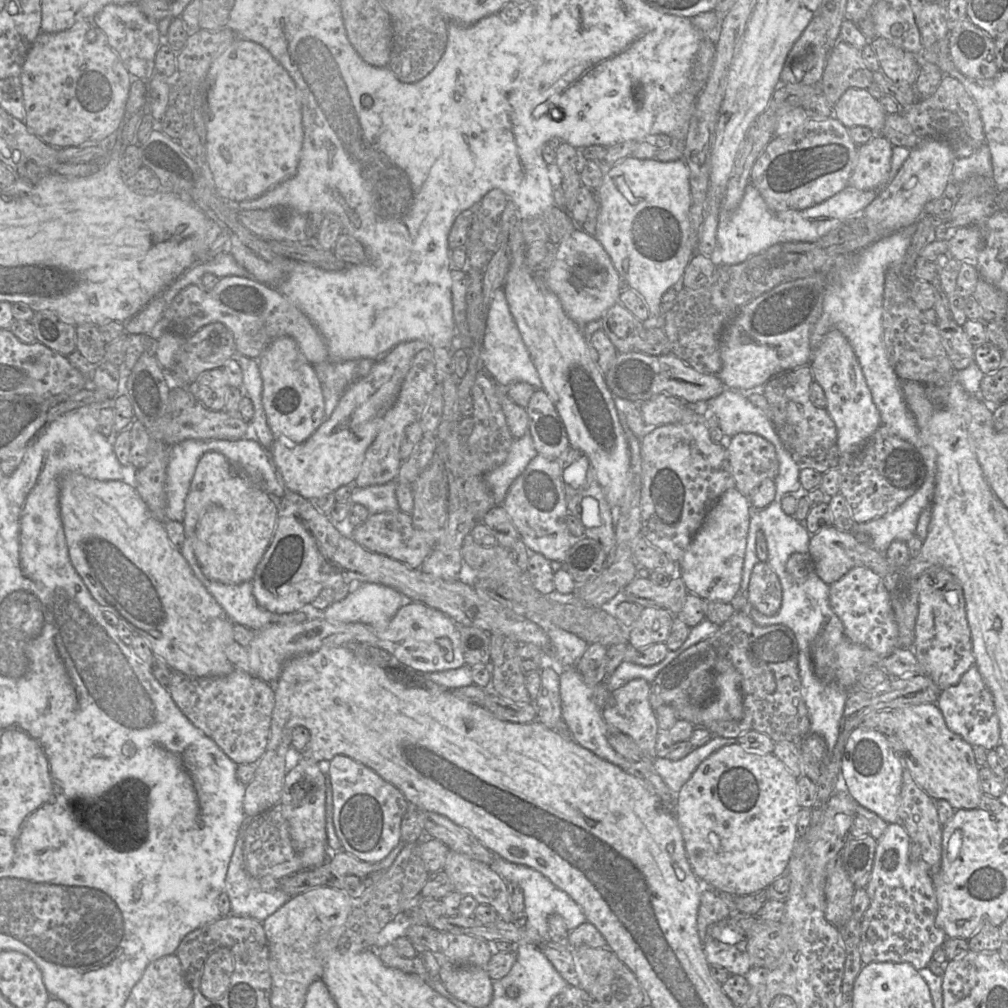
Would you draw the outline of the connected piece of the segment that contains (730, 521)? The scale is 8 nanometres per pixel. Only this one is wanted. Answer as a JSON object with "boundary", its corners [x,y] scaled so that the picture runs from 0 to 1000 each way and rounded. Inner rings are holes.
{"boundary":[[[730,483],[720,486],[701,508],[693,526],[688,531],[674,558],[676,570],[683,587],[698,595],[724,598],[734,585],[741,530],[745,515],[745,499]]]}

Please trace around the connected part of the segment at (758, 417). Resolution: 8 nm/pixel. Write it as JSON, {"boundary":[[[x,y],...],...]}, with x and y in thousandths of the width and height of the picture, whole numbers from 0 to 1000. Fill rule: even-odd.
{"boundary":[[[719,385],[713,392],[694,402],[694,405],[697,403],[709,409],[712,424],[721,436],[732,430],[749,430],[765,438],[768,443],[777,442],[760,410],[748,403],[737,388]]]}

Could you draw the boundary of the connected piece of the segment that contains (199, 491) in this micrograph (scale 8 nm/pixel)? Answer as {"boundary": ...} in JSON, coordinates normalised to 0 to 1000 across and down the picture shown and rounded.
{"boundary":[[[212,447],[201,450],[185,493],[182,521],[184,534],[188,536],[197,562],[206,574],[229,580],[250,575],[270,536],[276,516],[277,496],[232,466],[221,450]]]}

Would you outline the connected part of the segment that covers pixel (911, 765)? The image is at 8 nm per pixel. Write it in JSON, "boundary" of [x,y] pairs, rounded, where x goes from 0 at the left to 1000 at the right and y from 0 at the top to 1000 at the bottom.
{"boundary":[[[930,698],[901,699],[882,705],[885,705],[890,713],[889,730],[897,742],[897,763],[902,764],[908,777],[926,793],[939,794],[947,804],[970,802],[976,787],[971,777],[971,760],[965,742],[951,729],[941,724]]]}

